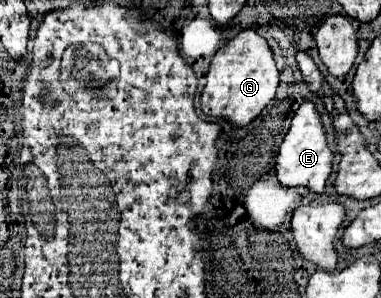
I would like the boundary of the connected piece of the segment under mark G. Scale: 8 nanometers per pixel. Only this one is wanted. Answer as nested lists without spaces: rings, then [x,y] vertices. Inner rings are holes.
[[[245,28],[213,56],[207,84],[201,92],[201,110],[209,116],[225,118],[235,126],[245,126],[275,98],[277,84],[279,70],[273,60],[273,50],[257,30]]]

